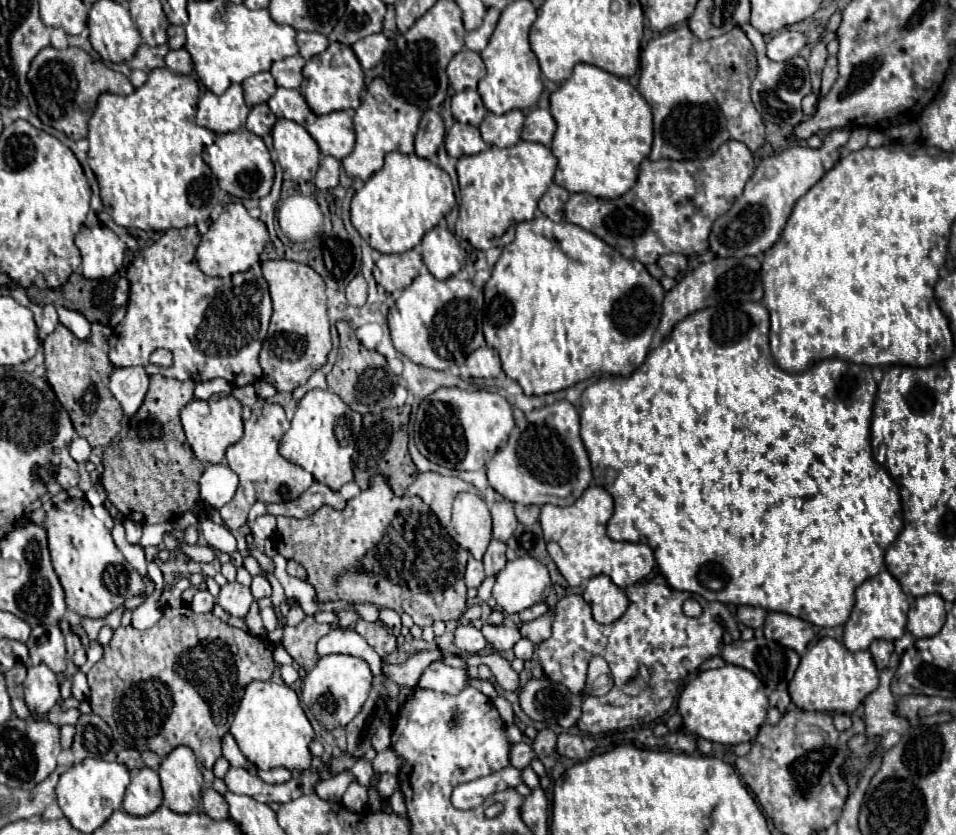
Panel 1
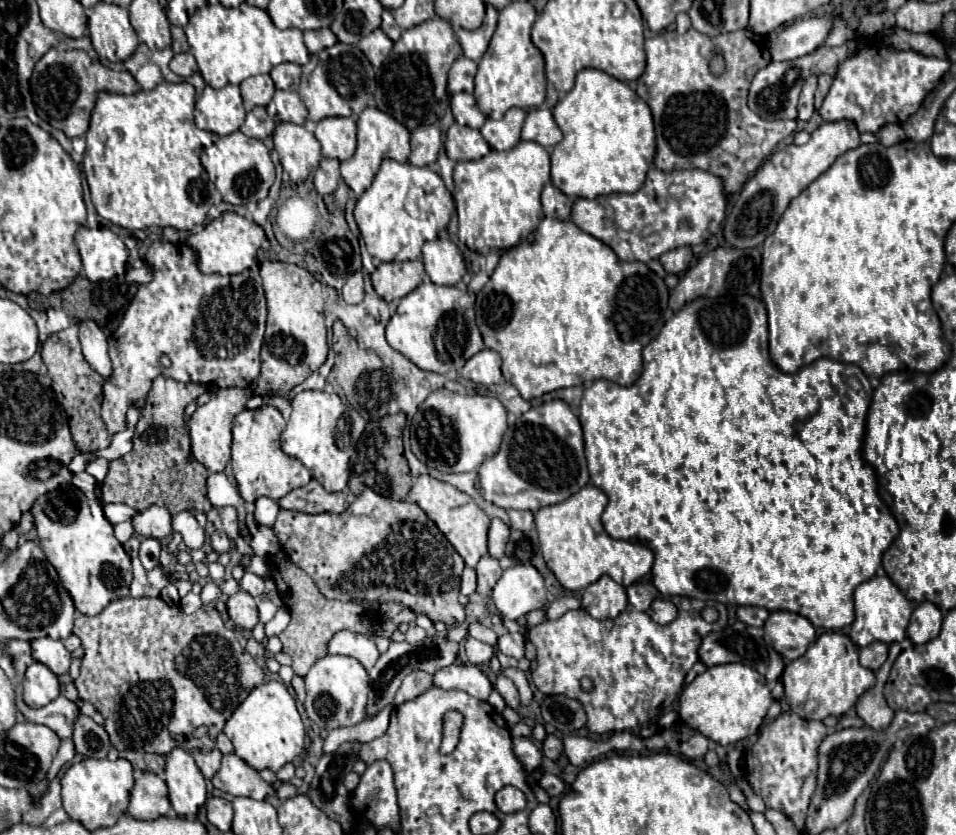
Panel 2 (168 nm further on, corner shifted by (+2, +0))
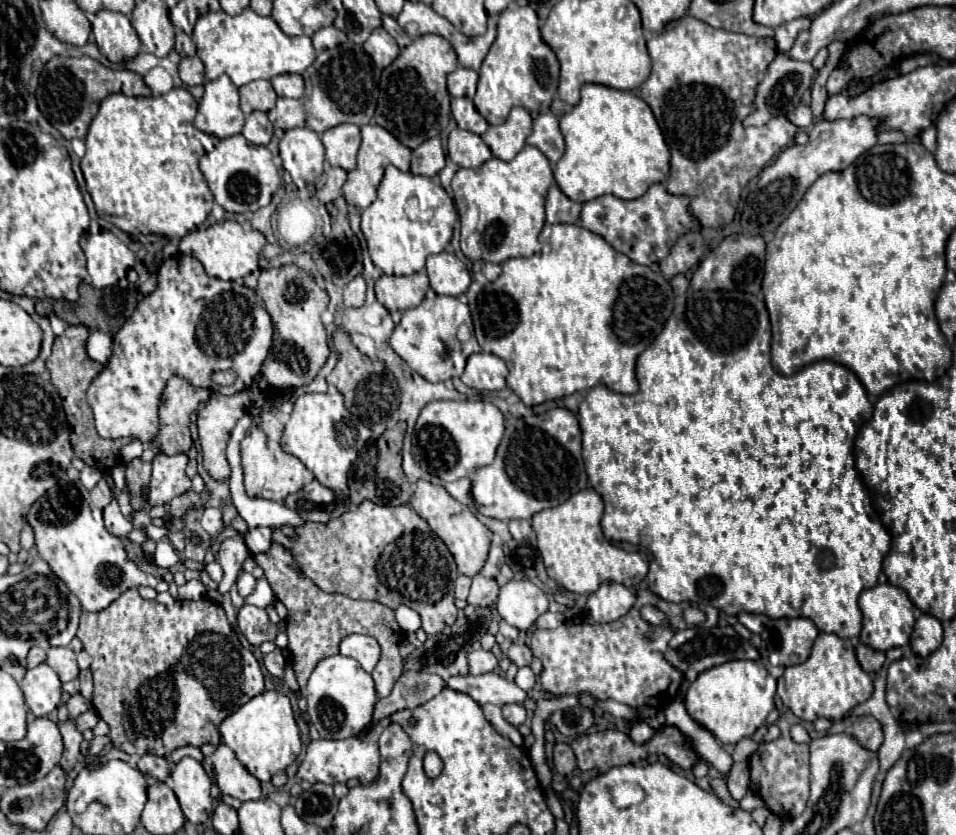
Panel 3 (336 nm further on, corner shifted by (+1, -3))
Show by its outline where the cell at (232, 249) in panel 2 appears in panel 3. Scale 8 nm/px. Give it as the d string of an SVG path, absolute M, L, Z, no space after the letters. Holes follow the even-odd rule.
M225 220L225 222L213 224L205 230L189 232L179 242L179 250L183 254L197 258L209 276L215 276L221 280L237 280L259 268L257 260L259 260L259 252L265 244L267 244L267 240L259 230L255 230L251 226L241 226L233 220Z

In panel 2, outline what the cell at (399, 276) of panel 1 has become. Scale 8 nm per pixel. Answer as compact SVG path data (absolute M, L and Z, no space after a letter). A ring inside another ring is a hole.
M404 261L404 263L380 263L372 273L372 285L384 301L394 301L406 297L414 291L424 279L422 261Z

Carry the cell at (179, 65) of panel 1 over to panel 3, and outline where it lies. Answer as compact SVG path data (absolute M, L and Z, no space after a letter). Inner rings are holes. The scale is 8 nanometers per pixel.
M193 56L193 58L183 58L179 64L179 78L187 84L187 86L195 86L195 84L203 84L203 62Z

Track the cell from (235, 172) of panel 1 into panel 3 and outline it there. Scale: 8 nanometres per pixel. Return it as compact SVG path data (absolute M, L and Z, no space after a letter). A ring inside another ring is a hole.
M241 134L223 138L213 152L205 154L199 160L201 172L209 184L209 190L215 196L215 202L227 212L251 214L271 202L273 192L281 184L281 176L271 160L271 152L265 146L249 144Z

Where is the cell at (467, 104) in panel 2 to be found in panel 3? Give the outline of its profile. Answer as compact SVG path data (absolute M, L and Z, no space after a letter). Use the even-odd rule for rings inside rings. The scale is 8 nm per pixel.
M453 98L451 100L451 114L453 114L457 126L463 130L483 134L489 128L487 120L483 120L483 116L477 112L473 100L469 100L469 98Z

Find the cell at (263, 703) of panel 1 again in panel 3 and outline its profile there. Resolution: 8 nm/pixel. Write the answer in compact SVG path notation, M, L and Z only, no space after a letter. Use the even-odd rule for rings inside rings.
M269 690L251 698L221 722L219 732L223 742L235 752L237 760L261 782L269 782L273 774L291 766L301 752L301 738L291 702L277 690Z

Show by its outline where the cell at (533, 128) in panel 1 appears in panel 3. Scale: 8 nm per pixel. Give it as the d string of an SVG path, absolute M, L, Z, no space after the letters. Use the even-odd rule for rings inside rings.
M551 112L539 114L533 120L533 130L527 138L527 144L539 148L549 158L549 162L555 164L565 152L565 138L559 130L559 118Z

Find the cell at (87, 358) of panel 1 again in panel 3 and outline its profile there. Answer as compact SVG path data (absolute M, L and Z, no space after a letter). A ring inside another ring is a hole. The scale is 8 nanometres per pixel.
M69 326L61 336L55 338L53 352L47 358L47 368L51 372L51 382L59 390L59 396L63 400L63 410L71 428L71 446L77 458L81 458L87 466L93 470L105 472L111 470L115 464L119 464L119 444L113 440L105 440L95 432L95 418L91 416L91 406L87 404L87 388L91 386L91 380L103 370L101 364L93 362L85 352L85 340L89 336L87 326Z

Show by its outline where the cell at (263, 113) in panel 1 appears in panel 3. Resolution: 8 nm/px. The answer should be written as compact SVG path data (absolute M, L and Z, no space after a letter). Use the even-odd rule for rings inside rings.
M251 112L245 118L245 126L241 132L251 144L263 144L267 146L273 138L273 124L269 122L265 112Z

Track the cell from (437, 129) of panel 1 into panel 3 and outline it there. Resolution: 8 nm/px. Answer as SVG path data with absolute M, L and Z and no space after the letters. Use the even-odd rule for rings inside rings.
M425 140L419 148L413 150L411 158L411 172L421 176L435 176L445 166L445 152L441 140Z

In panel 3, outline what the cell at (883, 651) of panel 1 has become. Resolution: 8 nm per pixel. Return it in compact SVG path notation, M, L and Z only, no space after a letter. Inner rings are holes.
M857 644L857 660L865 672L877 672L885 662L885 652L873 650L865 644Z

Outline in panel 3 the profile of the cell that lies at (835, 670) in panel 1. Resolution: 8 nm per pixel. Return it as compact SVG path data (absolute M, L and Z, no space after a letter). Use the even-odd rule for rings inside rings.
M823 632L815 640L811 656L803 664L789 666L783 674L783 680L787 690L787 708L807 722L815 722L819 716L837 722L873 692L873 680L859 666L853 642L849 638Z

